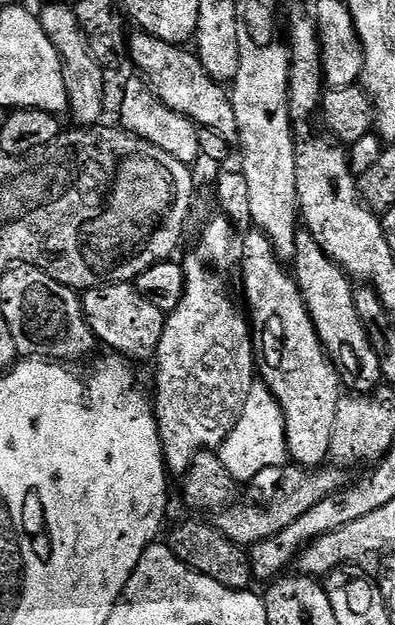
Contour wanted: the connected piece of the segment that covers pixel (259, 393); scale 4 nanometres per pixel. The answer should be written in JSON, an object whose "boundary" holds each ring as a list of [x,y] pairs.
{"boundary":[[[257,380],[249,388],[249,400],[245,400],[245,408],[241,408],[241,416],[217,451],[221,464],[225,464],[225,472],[233,476],[236,483],[251,482],[258,474],[266,470],[278,471],[288,465],[287,437],[285,424],[279,402],[271,395],[271,390],[261,380]]]}

